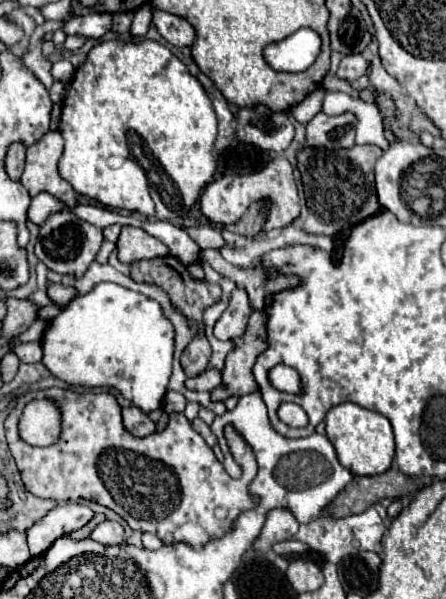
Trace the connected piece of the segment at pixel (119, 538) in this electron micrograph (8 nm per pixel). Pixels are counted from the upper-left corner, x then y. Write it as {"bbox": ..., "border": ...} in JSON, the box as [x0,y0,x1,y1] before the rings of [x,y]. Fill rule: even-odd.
{"bbox":[90,520,124,546],"border":[[[106,520],[94,528],[90,538],[100,542],[102,546],[118,546],[124,542],[124,528],[118,522]]]}

